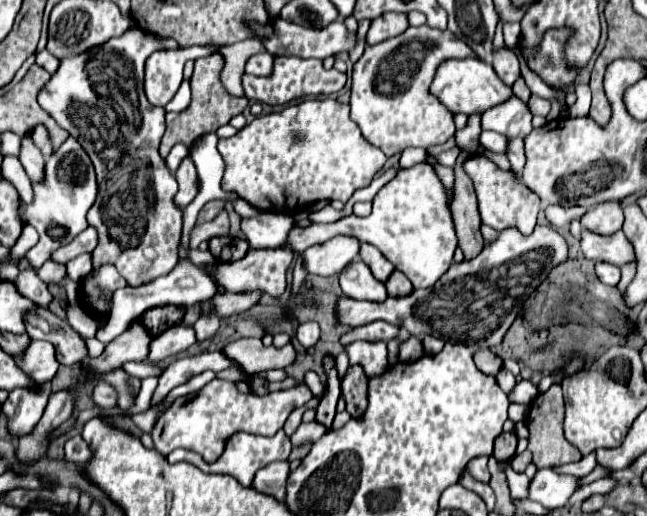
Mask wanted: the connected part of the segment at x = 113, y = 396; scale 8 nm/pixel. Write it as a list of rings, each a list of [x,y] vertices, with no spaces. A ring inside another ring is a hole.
[[[100,382],[94,386],[92,398],[102,408],[116,408],[118,406],[118,392],[112,384],[106,384],[106,382]]]

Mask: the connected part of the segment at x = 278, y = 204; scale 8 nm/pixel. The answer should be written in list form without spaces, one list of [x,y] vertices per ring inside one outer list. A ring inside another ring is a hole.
[[[304,100],[300,104],[288,106],[282,112],[266,114],[254,118],[252,124],[246,124],[236,136],[224,138],[218,142],[218,152],[226,160],[226,172],[222,178],[224,190],[234,190],[242,200],[256,206],[258,210],[296,214],[310,204],[328,198],[348,202],[350,196],[366,188],[374,174],[384,166],[386,154],[370,144],[356,122],[348,116],[348,104],[338,100]]]

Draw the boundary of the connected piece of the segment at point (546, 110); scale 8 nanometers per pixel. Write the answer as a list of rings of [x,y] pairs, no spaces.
[[[530,96],[530,102],[528,102],[528,108],[530,108],[530,112],[534,114],[534,116],[542,116],[542,118],[546,118],[548,114],[550,114],[550,100],[542,100],[542,98],[538,98],[538,96]]]

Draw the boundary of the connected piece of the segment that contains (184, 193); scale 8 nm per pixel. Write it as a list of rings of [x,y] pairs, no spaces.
[[[186,156],[180,164],[180,168],[176,170],[176,180],[180,184],[180,190],[174,198],[174,202],[176,202],[178,208],[186,208],[196,198],[196,194],[200,190],[198,188],[200,180],[198,180],[198,174],[196,174],[196,166],[194,166],[190,156]]]

